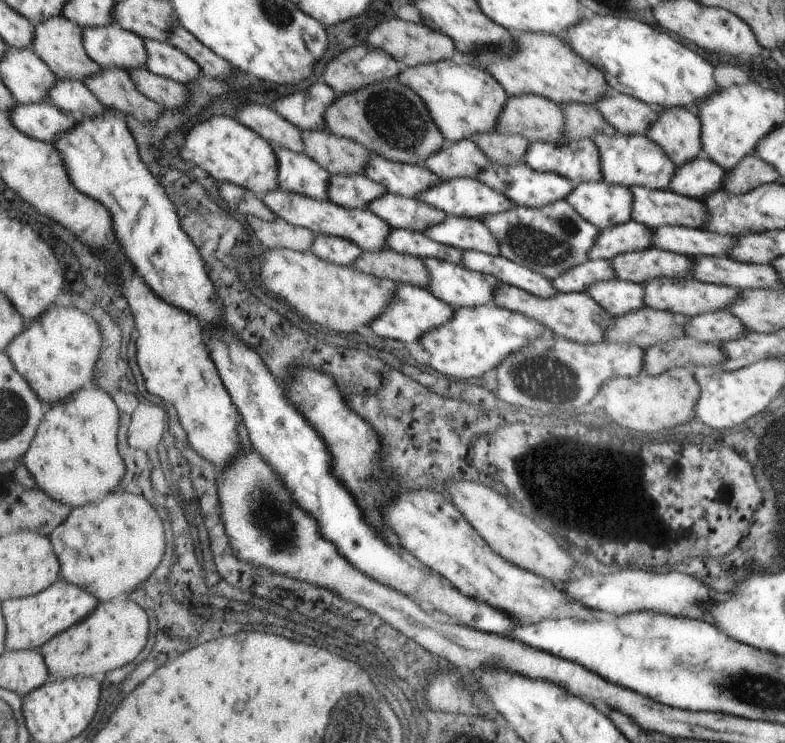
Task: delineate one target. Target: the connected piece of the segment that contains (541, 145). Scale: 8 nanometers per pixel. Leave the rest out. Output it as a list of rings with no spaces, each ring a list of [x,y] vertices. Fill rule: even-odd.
[[[592,139],[563,140],[562,143],[529,142],[524,161],[538,172],[559,174],[574,184],[603,179],[600,150]]]

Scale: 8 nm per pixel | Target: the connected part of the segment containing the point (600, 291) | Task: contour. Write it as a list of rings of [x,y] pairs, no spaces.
[[[617,278],[596,282],[586,290],[608,314],[614,317],[624,316],[647,306],[644,301],[644,285]]]

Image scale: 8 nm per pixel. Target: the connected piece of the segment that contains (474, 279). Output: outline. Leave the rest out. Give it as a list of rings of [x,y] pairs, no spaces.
[[[436,258],[424,259],[424,264],[431,277],[428,289],[454,310],[494,305],[496,288],[501,283],[495,276],[480,274],[461,264],[450,264]]]

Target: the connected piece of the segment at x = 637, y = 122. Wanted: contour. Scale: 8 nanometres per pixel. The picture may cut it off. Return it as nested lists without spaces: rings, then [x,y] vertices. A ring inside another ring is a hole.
[[[618,92],[606,93],[594,105],[607,118],[608,124],[620,134],[628,136],[646,136],[661,113],[655,105],[651,106],[636,97]]]

